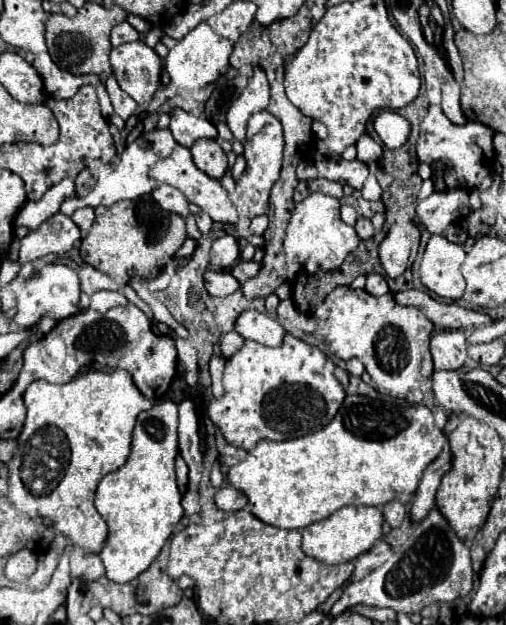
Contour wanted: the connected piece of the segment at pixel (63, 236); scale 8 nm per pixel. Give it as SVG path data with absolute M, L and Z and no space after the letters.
M61 212L47 218L39 228L31 230L21 238L19 260L33 262L47 254L63 256L73 248L73 242L81 236L81 230L73 220Z

